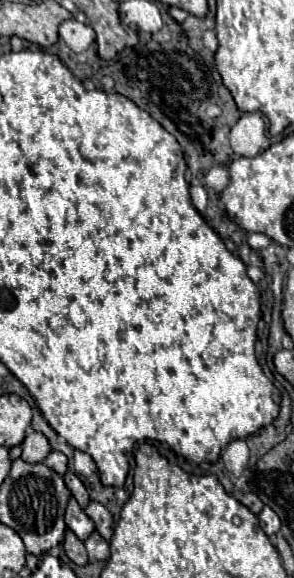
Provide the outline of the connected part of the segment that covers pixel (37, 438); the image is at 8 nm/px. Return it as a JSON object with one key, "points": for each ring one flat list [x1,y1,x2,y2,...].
{"points":[[31,432,31,434,27,434,25,440,23,440,21,460,29,462,29,464,43,462,49,452,51,452,51,446,49,446,47,438,45,438,41,432]]}

